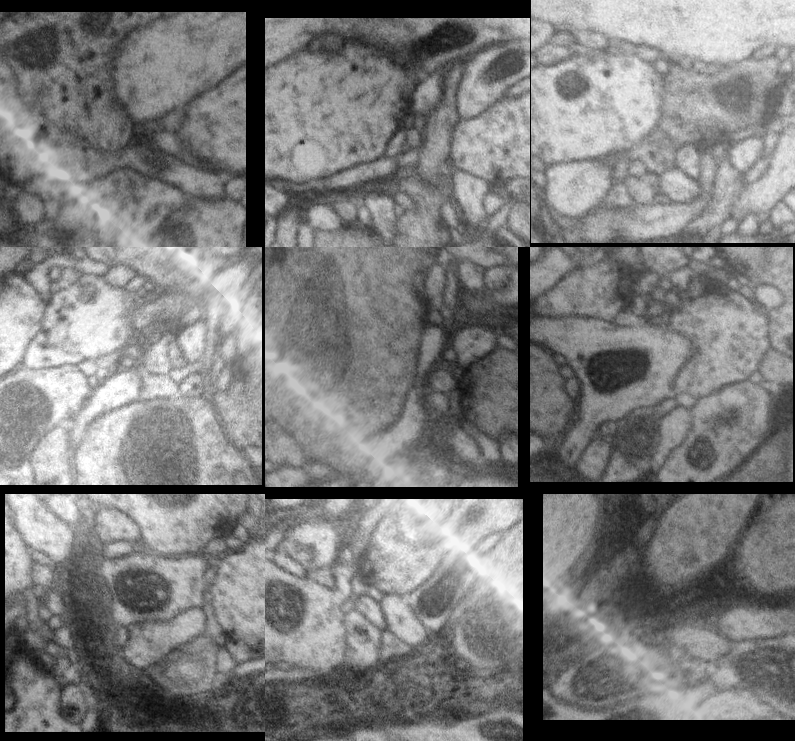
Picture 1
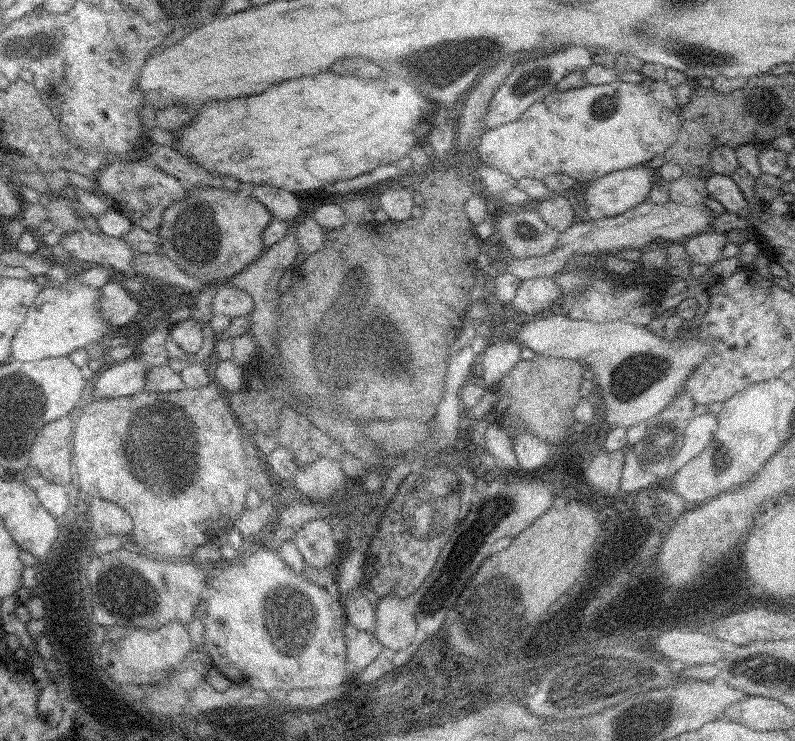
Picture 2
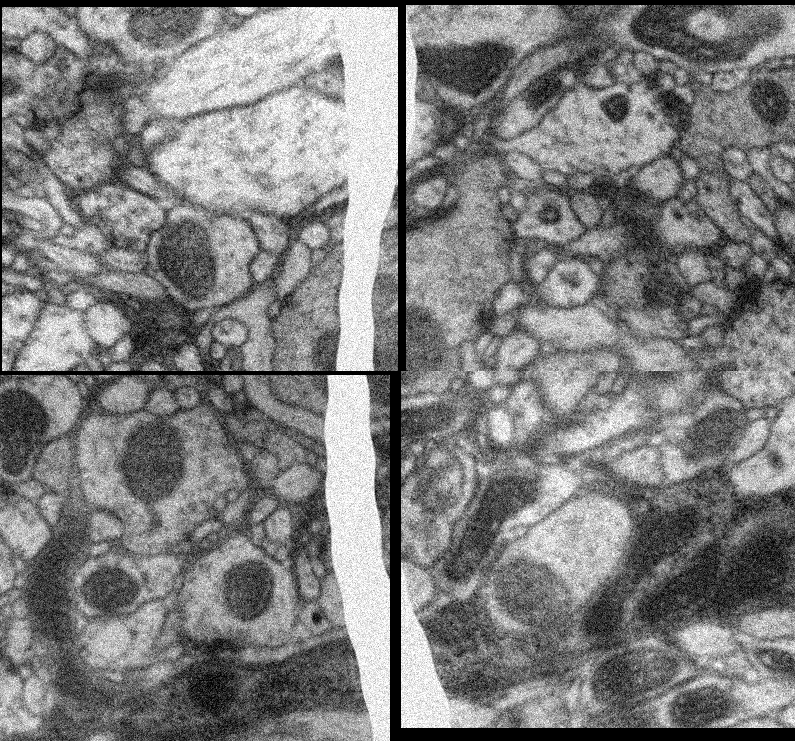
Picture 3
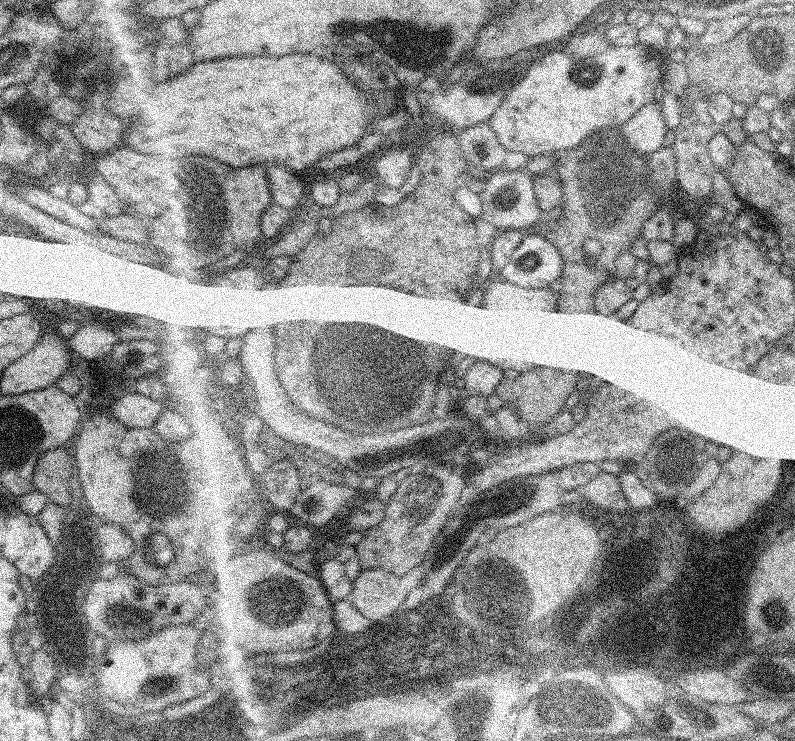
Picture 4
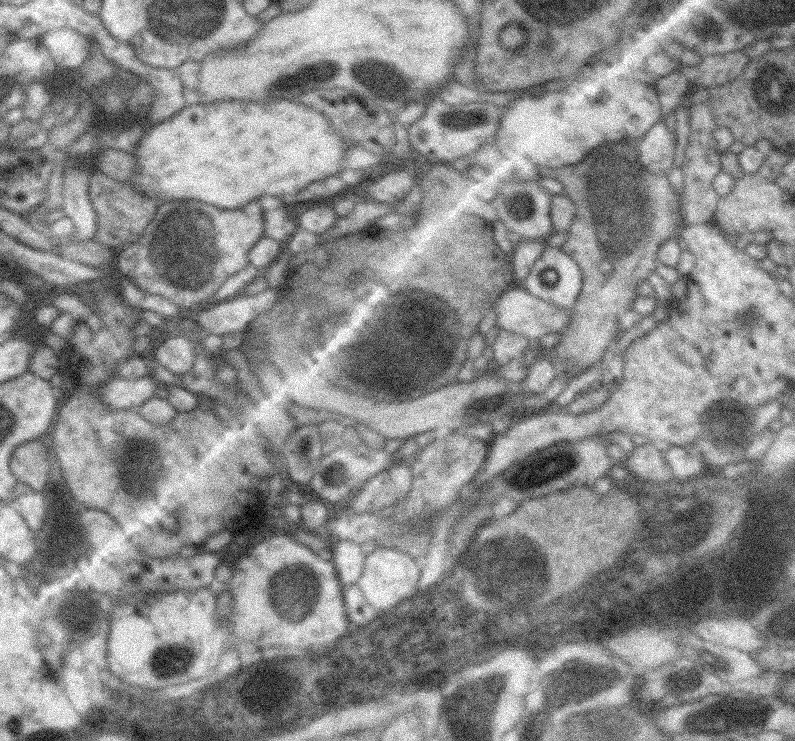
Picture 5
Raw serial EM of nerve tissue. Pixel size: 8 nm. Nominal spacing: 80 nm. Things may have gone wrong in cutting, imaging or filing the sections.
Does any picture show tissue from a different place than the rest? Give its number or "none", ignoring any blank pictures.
none

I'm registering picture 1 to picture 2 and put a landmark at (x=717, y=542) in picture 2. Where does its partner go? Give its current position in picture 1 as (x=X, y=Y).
(x=717, y=528)

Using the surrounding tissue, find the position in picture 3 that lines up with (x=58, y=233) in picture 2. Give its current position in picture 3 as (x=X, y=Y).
(x=51, y=252)

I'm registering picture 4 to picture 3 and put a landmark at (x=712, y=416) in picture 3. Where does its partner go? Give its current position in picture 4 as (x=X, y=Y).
(x=658, y=450)

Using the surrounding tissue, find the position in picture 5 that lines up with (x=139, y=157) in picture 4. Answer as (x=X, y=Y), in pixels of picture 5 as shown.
(x=123, y=183)

